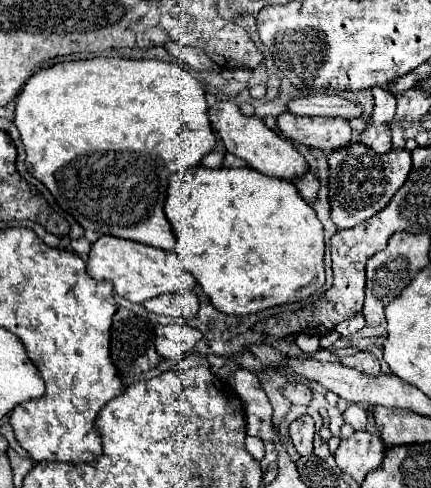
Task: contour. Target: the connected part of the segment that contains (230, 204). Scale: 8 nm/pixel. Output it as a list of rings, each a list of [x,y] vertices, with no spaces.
[[[192,167],[184,173],[178,173],[172,177],[170,183],[170,195],[168,195],[168,203],[166,203],[166,217],[172,223],[174,235],[176,235],[176,253],[184,265],[184,269],[196,279],[202,291],[210,297],[212,305],[228,315],[250,315],[250,313],[258,313],[270,307],[278,307],[278,305],[286,305],[286,303],[294,303],[296,301],[296,291],[304,289],[308,285],[314,285],[316,279],[320,279],[320,285],[326,281],[324,277],[324,241],[322,241],[322,223],[316,217],[316,211],[312,209],[312,205],[308,205],[298,189],[284,179],[278,177],[268,177],[262,175],[254,169],[206,169],[206,167]]]

